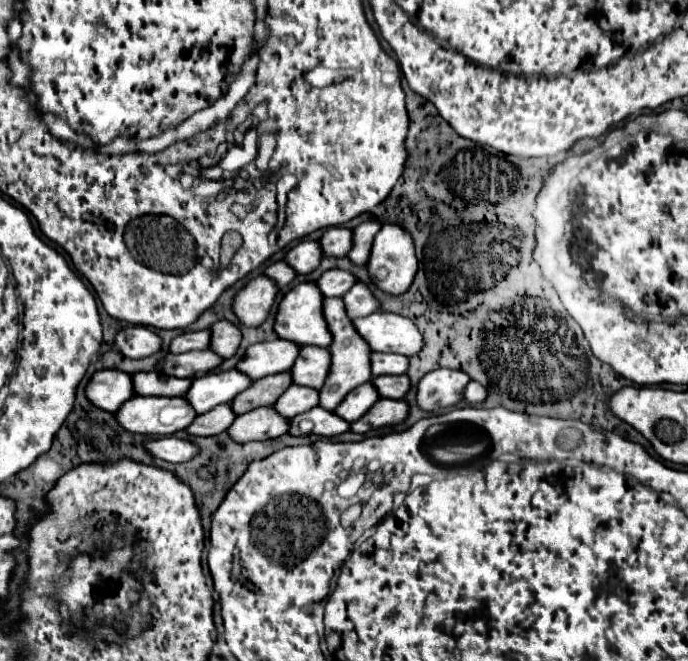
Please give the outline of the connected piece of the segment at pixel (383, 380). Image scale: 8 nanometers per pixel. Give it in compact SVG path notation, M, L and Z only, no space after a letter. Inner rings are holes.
M407 375L371 377L371 383L377 389L379 397L387 397L387 399L403 399L403 395L409 391L409 377Z

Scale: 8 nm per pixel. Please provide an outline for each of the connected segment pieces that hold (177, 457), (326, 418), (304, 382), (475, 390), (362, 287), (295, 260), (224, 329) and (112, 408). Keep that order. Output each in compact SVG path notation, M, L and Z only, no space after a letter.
M177 437L149 439L143 443L143 447L147 449L149 455L169 461L169 463L185 463L197 453L197 447L193 447L193 443L177 439Z
M313 407L313 409L309 409L289 421L289 425L291 425L289 435L299 435L297 423L303 419L311 419L315 423L313 433L321 435L321 437L335 437L335 435L341 435L349 429L349 423L343 421L341 417L337 417L333 411L321 411L321 407Z
M301 347L289 373L295 385L311 389L321 387L329 373L329 351L323 347Z
M469 381L467 387L465 387L465 391L463 391L463 397L469 403L481 403L487 397L487 391L485 391L485 387L481 387L481 383Z
M355 283L345 295L343 295L345 311L349 319L357 319L363 315L371 315L379 309L377 299L371 295L369 287L365 283Z
M301 241L299 245L295 245L285 255L283 261L289 267L293 267L297 275L307 275L307 273L317 269L321 259L323 259L323 253L321 253L321 247L319 247L317 241Z
M217 321L211 325L211 351L215 351L221 359L229 359L235 355L241 343L239 329L229 321Z
M99 369L93 373L93 381L89 379L85 387L85 397L89 403L93 403L97 409L103 409L107 413L115 413L121 403L131 399L133 393L133 381L127 373L117 369Z

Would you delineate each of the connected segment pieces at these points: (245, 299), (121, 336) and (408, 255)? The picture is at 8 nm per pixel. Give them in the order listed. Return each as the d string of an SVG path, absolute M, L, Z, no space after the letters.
M259 275L259 277L253 277L233 297L231 309L243 325L259 327L267 319L269 309L275 301L275 295L277 295L277 285L271 279Z
M141 325L125 327L115 335L115 349L129 359L143 359L161 349L161 339L153 331Z
M383 225L379 229L379 233L373 239L373 247L371 247L371 255L367 261L367 271L369 277L373 281L373 285L389 295L401 295L409 289L415 273L417 273L417 257L413 251L413 241L409 239L409 235L405 235L401 231L401 227L389 227Z

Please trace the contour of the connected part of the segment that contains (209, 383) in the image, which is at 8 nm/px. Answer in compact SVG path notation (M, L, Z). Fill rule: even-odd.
M237 369L207 373L191 379L191 387L189 387L189 393L185 395L185 401L189 401L191 407L197 411L197 415L201 415L217 405L231 403L249 385L251 385L251 379L239 373Z

